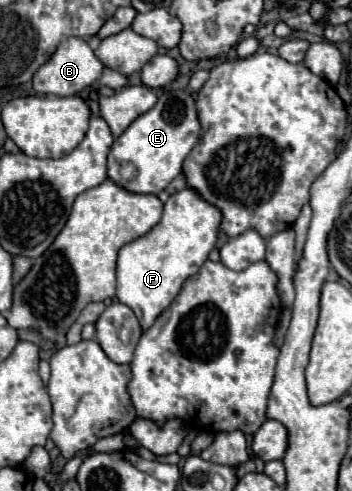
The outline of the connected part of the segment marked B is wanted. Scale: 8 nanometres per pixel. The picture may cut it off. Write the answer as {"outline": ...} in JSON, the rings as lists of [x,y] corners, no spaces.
{"outline":[[[68,37],[66,41],[62,41],[62,45],[58,45],[56,53],[50,57],[50,61],[46,65],[42,65],[42,69],[38,69],[38,73],[34,73],[32,85],[36,93],[42,95],[78,95],[82,91],[86,91],[88,87],[92,87],[94,83],[98,83],[100,75],[102,75],[104,65],[100,63],[100,59],[94,55],[92,47],[80,39],[80,37]]]}

